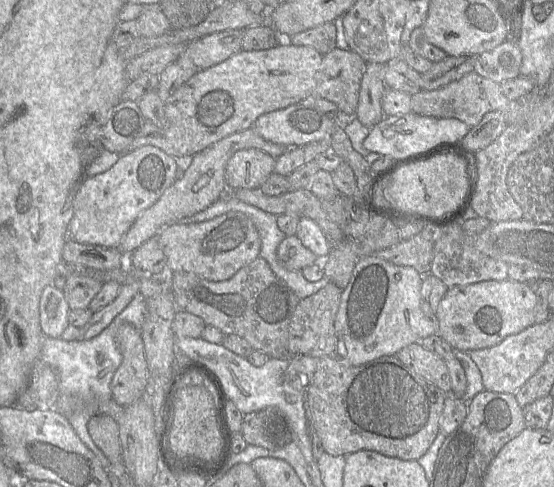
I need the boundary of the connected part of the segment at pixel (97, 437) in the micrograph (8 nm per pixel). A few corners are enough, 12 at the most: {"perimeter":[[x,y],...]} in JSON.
{"perimeter":[[95,415],[88,433],[113,469],[122,469],[118,423]]}

